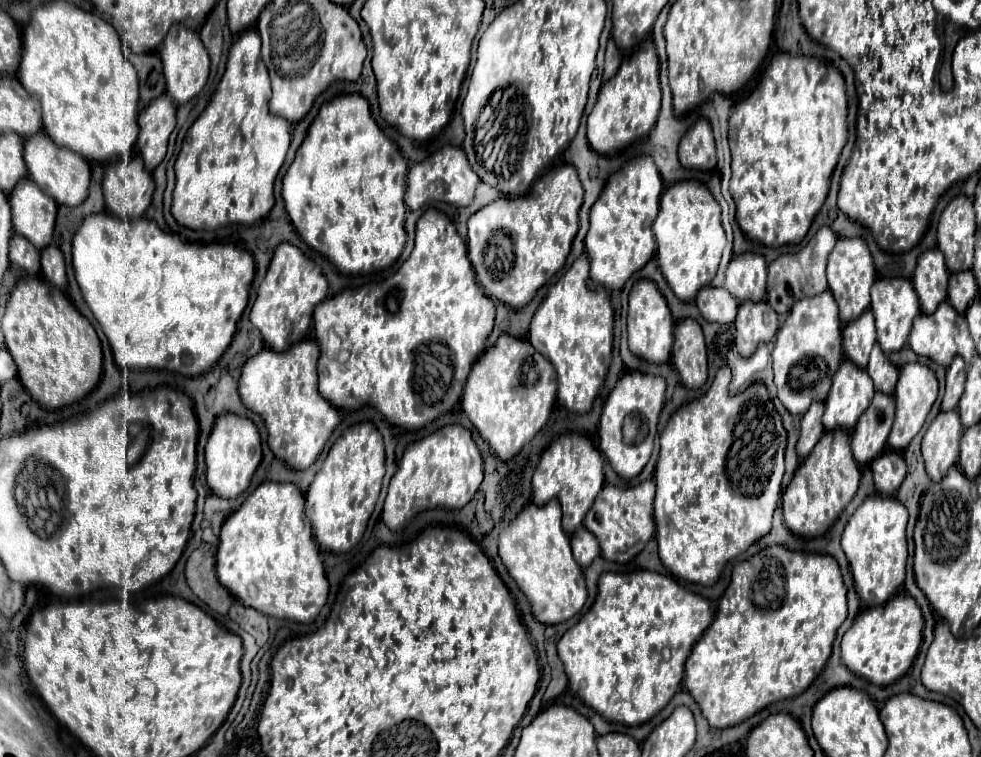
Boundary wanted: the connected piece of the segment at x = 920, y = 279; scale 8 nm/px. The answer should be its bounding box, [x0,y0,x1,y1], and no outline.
[913,249,949,315]

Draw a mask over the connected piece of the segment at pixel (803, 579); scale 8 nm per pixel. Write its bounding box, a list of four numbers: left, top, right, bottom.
[685,547,847,727]

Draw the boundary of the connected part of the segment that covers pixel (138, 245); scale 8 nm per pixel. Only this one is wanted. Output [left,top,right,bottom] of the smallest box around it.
[73,213,255,377]

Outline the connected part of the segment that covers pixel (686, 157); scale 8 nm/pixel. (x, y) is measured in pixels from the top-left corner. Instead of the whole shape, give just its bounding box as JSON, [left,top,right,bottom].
[679,119,717,171]

